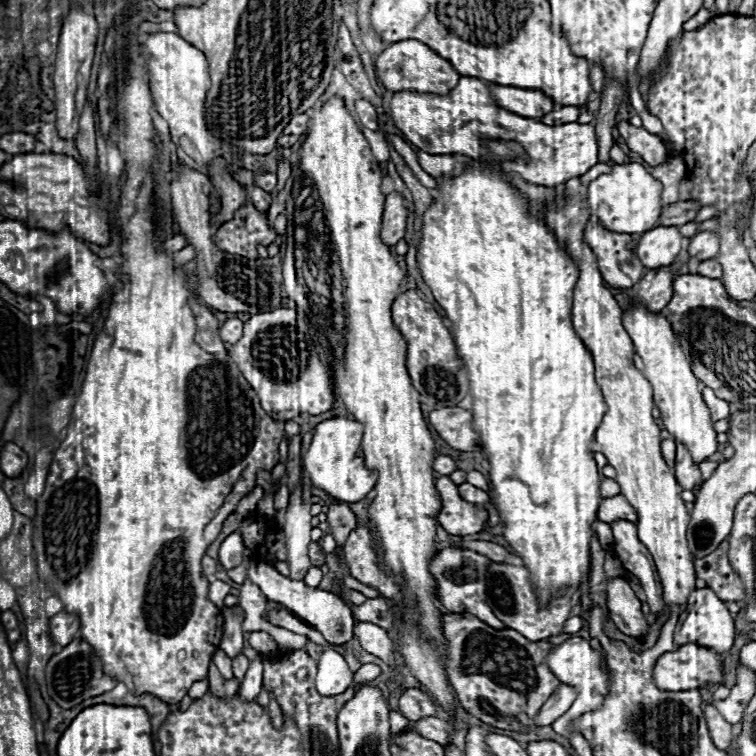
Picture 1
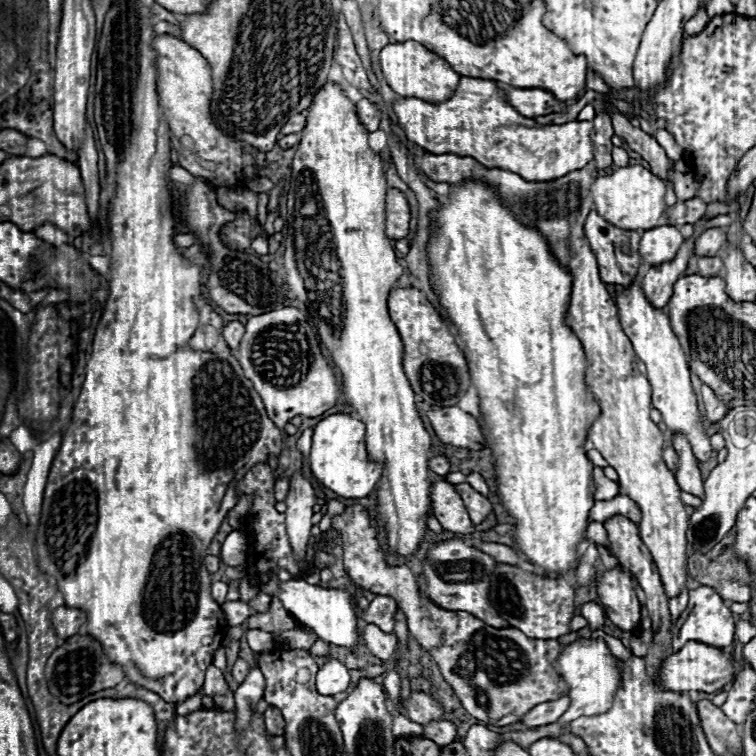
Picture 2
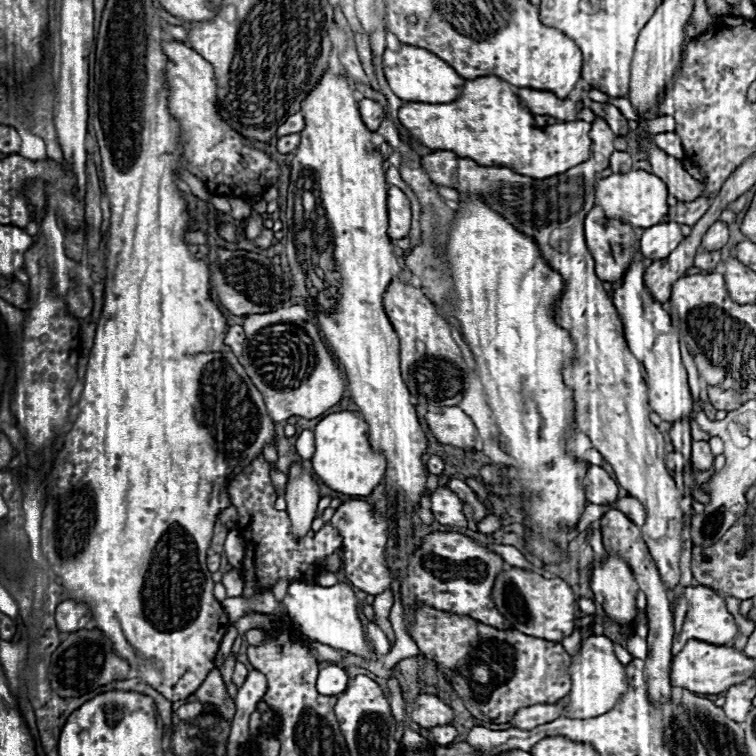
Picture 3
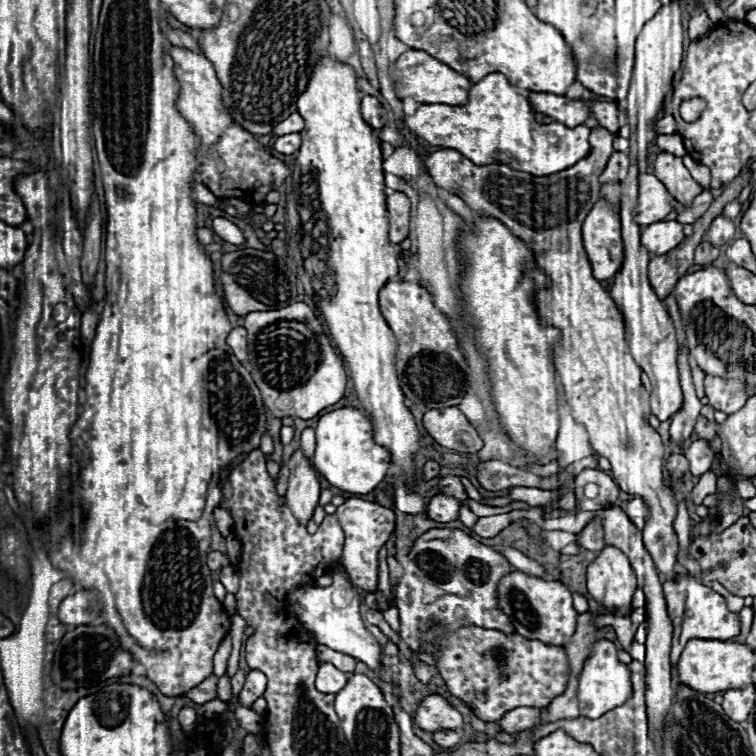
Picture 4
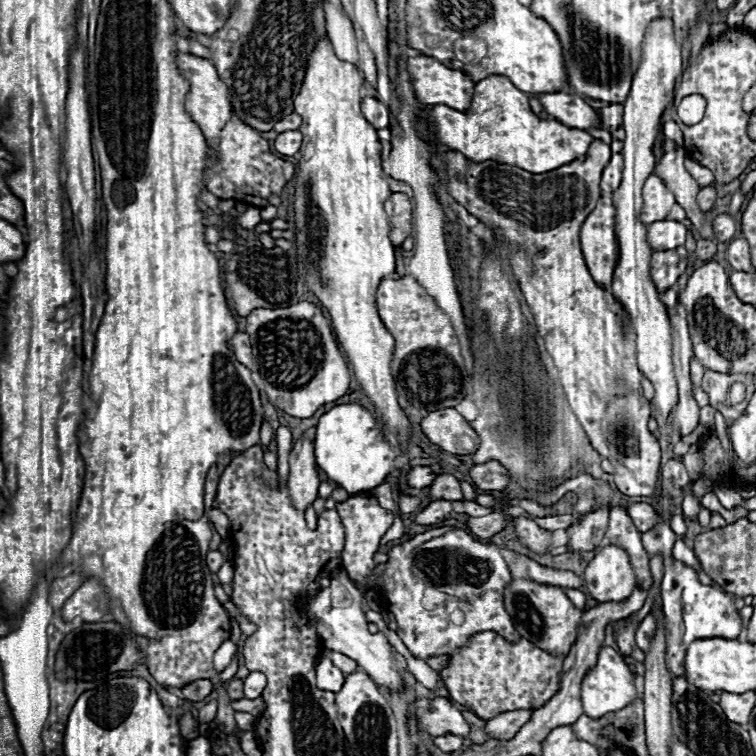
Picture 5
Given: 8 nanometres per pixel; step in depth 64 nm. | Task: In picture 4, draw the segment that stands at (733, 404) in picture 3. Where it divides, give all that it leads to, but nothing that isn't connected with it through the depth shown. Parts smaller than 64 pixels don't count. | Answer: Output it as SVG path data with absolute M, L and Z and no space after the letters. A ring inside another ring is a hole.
M706 376L704 386L706 386L706 396L710 398L710 404L716 410L722 410L726 414L740 410L748 398L744 382L724 382L724 378Z

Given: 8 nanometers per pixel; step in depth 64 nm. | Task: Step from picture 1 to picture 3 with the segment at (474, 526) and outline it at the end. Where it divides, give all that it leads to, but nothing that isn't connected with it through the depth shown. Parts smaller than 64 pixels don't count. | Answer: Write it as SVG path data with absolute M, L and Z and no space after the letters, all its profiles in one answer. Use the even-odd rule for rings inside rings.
M438 486L432 494L432 514L436 518L436 522L444 524L444 526L458 526L458 528L468 528L466 516L462 512L464 502L446 486Z

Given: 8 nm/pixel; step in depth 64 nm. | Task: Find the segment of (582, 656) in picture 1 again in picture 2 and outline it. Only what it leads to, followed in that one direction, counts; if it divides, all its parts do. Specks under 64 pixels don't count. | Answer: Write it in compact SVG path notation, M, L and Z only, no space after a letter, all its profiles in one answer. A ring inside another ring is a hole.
M578 638L570 644L564 644L560 656L554 660L554 668L568 682L572 698L570 708L558 718L562 730L568 726L568 722L580 716L602 714L604 710L608 710L608 706L612 706L612 694L616 692L616 686L620 686L620 676L616 674L616 660L602 638L598 640Z

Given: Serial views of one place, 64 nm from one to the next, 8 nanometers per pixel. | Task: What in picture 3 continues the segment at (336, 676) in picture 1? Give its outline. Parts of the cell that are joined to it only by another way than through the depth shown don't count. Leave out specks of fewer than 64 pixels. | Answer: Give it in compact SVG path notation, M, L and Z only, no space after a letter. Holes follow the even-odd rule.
M328 664L320 670L318 682L316 682L316 688L320 694L336 696L336 694L344 692L346 686L348 686L348 674L338 664Z

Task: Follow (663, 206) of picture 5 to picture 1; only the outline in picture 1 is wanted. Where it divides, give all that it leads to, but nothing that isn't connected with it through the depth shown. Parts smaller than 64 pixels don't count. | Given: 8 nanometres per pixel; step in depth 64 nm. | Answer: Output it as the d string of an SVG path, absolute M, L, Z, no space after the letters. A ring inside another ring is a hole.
M614 164L610 174L600 174L590 182L586 208L590 216L598 216L604 228L616 234L644 234L652 230L660 216L662 184L654 180L642 164Z

